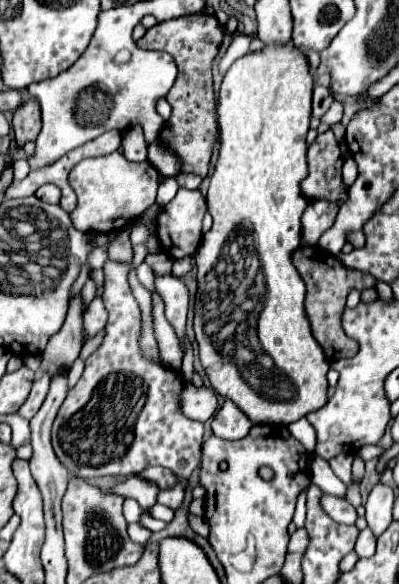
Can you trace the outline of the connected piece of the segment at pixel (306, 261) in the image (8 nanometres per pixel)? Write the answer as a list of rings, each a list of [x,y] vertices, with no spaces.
[[[301,246],[293,252],[293,264],[299,270],[301,278],[307,286],[307,298],[305,298],[305,310],[307,318],[311,322],[311,330],[315,334],[315,340],[321,344],[325,356],[329,362],[341,360],[341,358],[353,358],[357,354],[357,342],[347,338],[341,328],[341,314],[345,308],[345,298],[351,288],[363,290],[367,286],[375,286],[375,278],[367,272],[347,268],[341,260],[337,260],[333,254],[317,248],[317,246]]]

